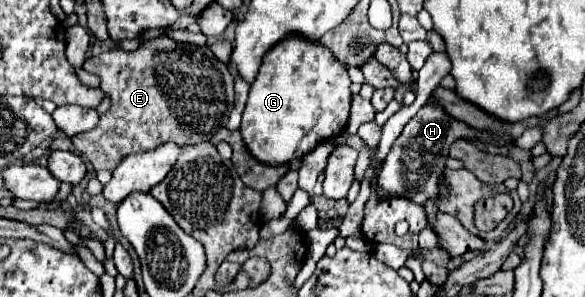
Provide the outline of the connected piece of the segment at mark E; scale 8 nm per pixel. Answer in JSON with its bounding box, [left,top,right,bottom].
[72,35,234,171]

